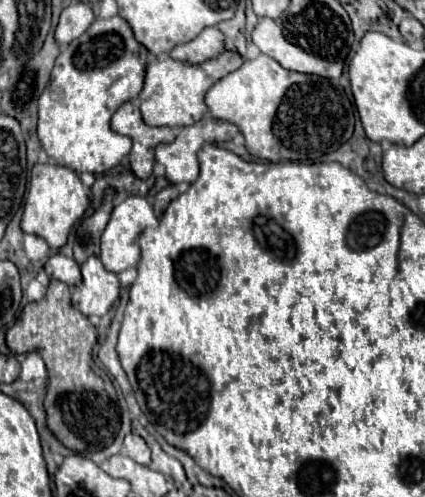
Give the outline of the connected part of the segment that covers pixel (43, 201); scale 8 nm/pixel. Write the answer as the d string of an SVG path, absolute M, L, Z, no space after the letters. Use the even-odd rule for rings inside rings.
M37 163L31 171L21 229L23 233L33 233L43 237L51 249L59 249L67 243L67 235L71 227L79 217L83 217L87 207L89 207L89 197L85 193L79 175L73 169L53 163L43 163L43 165Z

